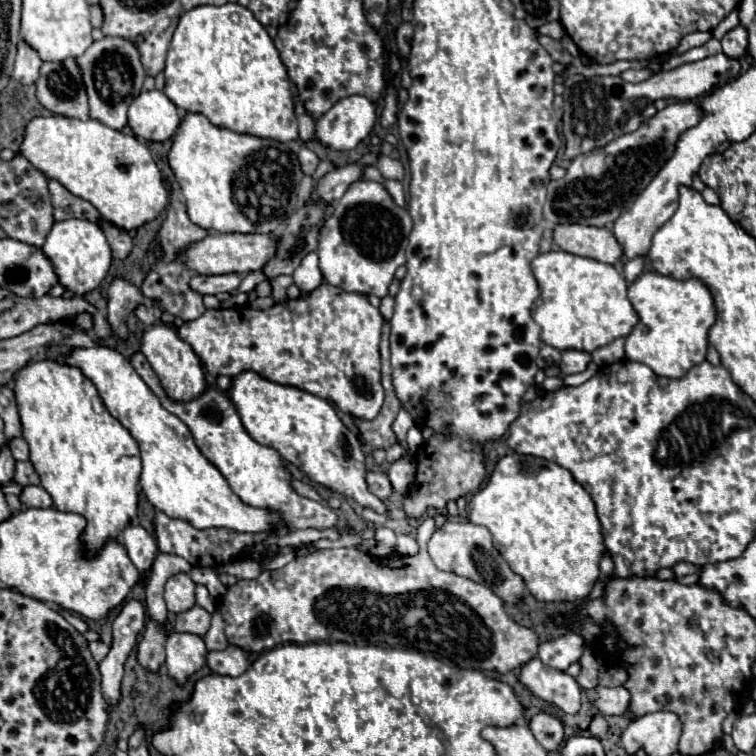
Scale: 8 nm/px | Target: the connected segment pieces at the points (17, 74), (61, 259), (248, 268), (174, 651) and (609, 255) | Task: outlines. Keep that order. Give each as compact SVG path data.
M20 42L18 44L18 54L16 54L16 66L12 72L12 78L24 86L34 84L38 80L38 72L40 72L42 60L40 56L26 44Z
M78 218L54 222L42 246L42 252L52 262L54 272L58 276L58 284L64 290L70 290L72 294L78 294L78 296L84 296L86 292L92 292L94 288L98 288L104 276L108 274L108 268L112 262L112 250L106 242L104 232L96 224L88 220L78 220Z
M210 232L204 240L192 244L186 250L186 266L198 274L248 274L262 268L266 260L274 256L274 236L272 234L216 234Z
M172 632L166 640L166 668L168 674L184 682L190 674L198 672L206 664L206 646L202 636L186 634L186 632Z
M558 224L554 228L552 242L556 248L564 252L586 256L598 262L618 264L622 256L622 248L608 228L582 226L582 224Z

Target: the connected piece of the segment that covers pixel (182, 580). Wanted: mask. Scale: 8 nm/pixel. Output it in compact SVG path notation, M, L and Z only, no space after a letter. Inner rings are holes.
M174 574L168 578L164 586L164 602L168 612L178 614L194 606L194 588L196 584L190 580L188 574Z

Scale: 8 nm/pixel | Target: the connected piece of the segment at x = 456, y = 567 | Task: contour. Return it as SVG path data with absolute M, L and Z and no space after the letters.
M446 520L442 528L438 528L430 542L428 542L428 554L438 570L454 572L458 576L470 578L478 584L486 584L502 602L508 604L520 604L524 596L524 580L510 570L506 560L500 556L500 552L492 544L492 534L484 526L476 526L472 522L456 522Z

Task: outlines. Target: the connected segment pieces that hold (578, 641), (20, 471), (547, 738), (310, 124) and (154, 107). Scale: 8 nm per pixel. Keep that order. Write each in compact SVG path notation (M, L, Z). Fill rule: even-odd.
M568 632L566 636L560 636L556 640L540 644L538 658L546 666L564 672L572 662L578 662L578 658L582 656L582 650L584 650L582 636L578 636L574 632Z
M16 462L12 482L20 484L20 486L28 486L28 484L40 484L40 478L34 472L34 468L32 468L30 462Z
M538 712L530 718L530 730L534 738L546 748L546 750L558 750L558 746L564 742L564 728L558 718L546 712Z
M296 98L296 114L298 114L298 126L300 126L300 138L304 142L314 140L314 118L304 110L302 102Z
M158 90L138 94L128 108L128 126L138 138L148 142L164 142L172 138L178 124L178 108Z

